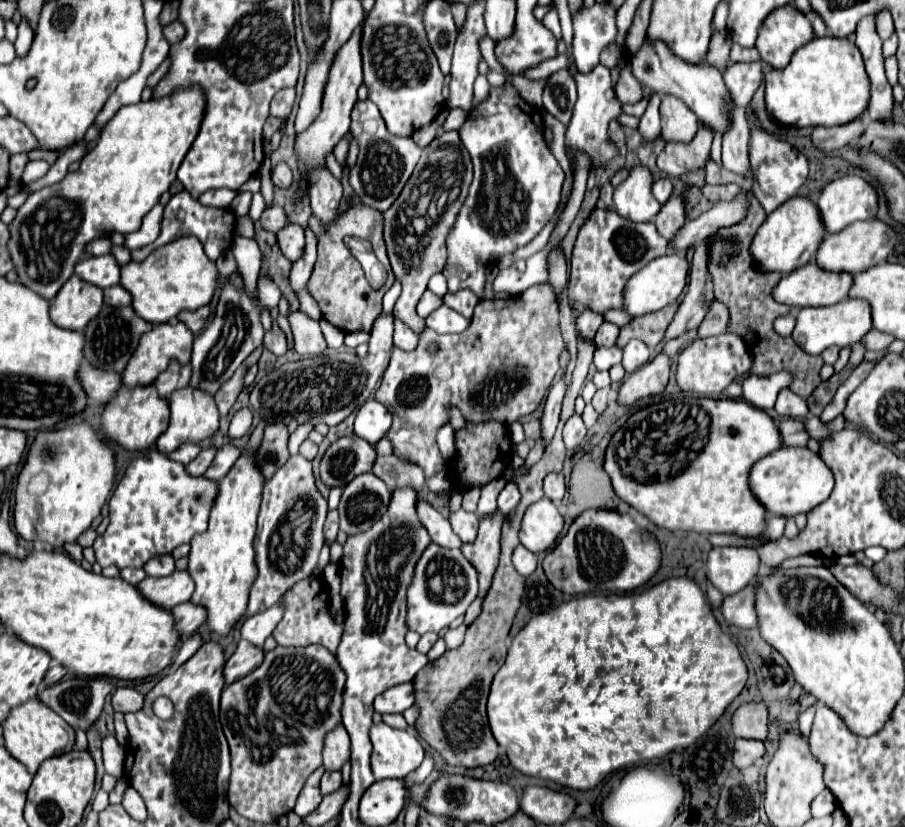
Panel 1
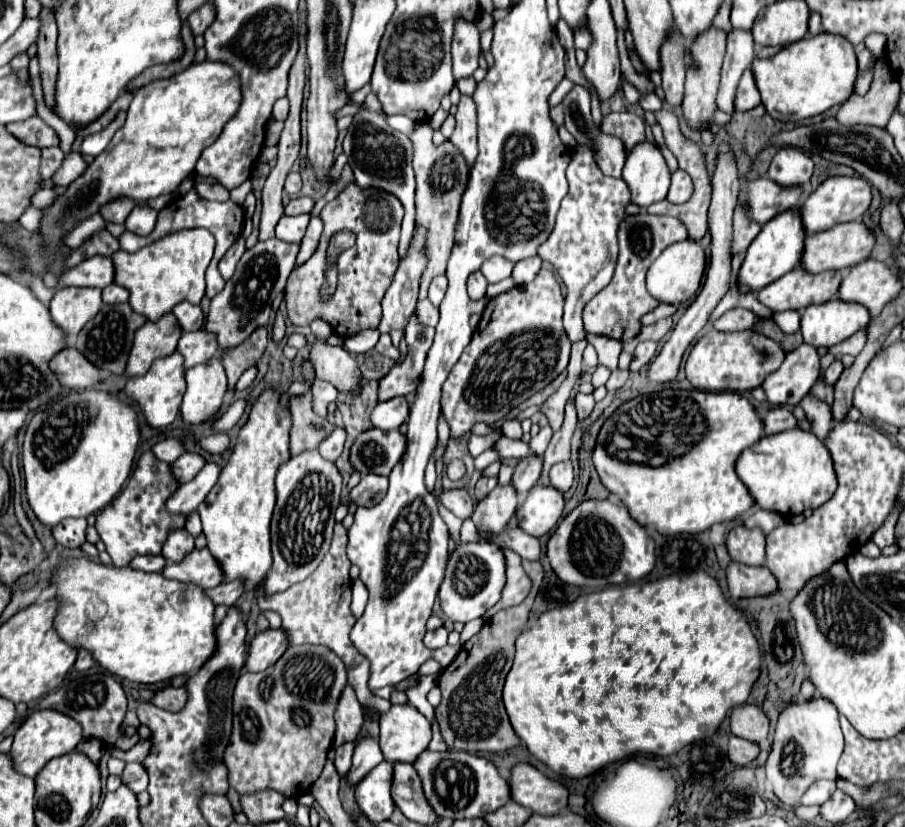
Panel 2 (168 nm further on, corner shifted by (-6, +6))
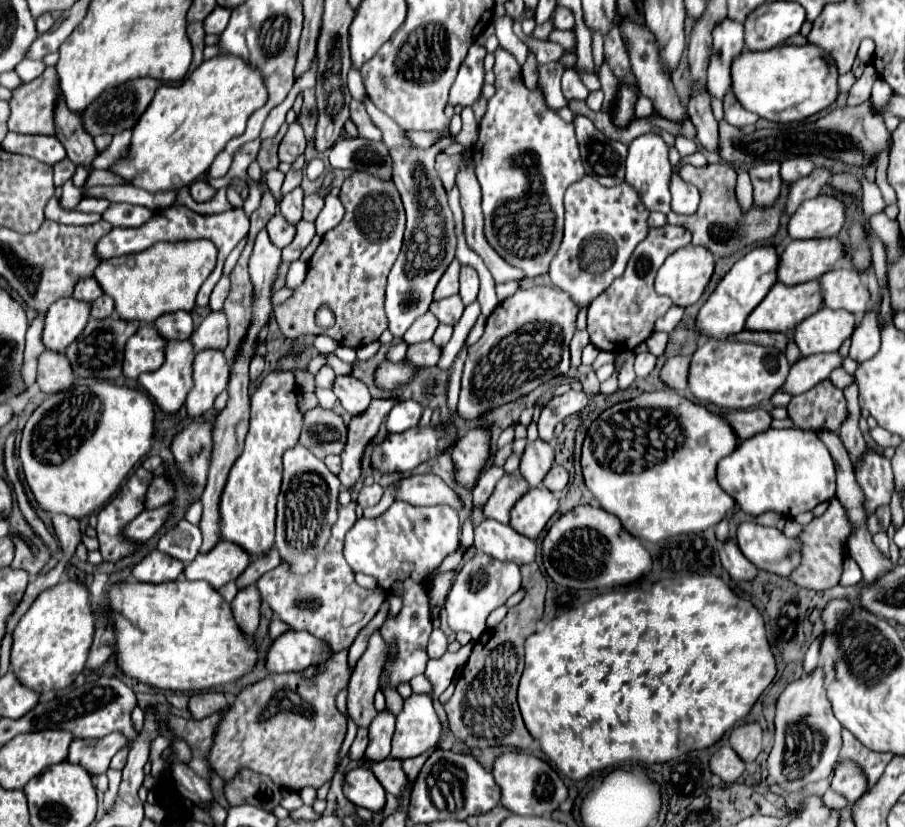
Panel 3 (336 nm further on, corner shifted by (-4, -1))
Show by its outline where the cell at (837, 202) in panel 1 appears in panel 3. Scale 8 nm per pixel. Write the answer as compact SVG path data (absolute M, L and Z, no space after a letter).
M816 196L800 204L788 222L788 236L802 238L832 238L844 226L844 204L834 196Z

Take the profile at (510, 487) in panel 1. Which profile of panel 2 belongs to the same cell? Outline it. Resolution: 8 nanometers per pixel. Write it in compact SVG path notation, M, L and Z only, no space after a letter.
M528 455L518 463L518 467L514 469L512 485L514 485L514 489L520 497L526 495L536 485L536 481L540 477L540 471L542 471L542 461L534 455Z

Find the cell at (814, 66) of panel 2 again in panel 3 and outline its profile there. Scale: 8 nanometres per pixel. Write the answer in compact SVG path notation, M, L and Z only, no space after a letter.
M778 44L768 52L744 50L732 60L730 76L730 90L734 92L738 102L746 110L772 122L804 120L828 108L838 96L836 64L832 64L832 60L828 60L828 54L820 52L820 48L814 44Z

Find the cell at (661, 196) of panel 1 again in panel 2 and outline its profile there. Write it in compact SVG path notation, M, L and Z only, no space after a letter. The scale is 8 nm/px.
M684 169L672 171L672 183L668 191L668 201L670 203L684 203L690 199L692 193L692 179Z

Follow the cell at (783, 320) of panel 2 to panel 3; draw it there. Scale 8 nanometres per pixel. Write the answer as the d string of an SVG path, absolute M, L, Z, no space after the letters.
M787 332L786 336L788 338L788 346L786 348L785 356L790 365L793 365L802 357L802 355L800 354L796 343L792 340L792 332Z

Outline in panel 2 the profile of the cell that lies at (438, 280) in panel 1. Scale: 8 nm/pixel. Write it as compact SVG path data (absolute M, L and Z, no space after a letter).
M438 275L438 277L434 277L434 279L432 279L432 283L430 283L428 299L430 299L436 307L440 305L440 301L442 301L442 297L444 297L444 293L446 293L446 285L448 285L446 275Z

